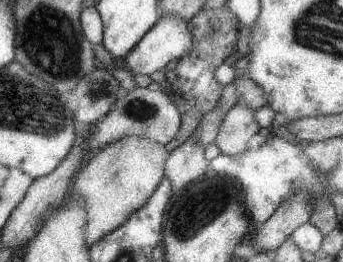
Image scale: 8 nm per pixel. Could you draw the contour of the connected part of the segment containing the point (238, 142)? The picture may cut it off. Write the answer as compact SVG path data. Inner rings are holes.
M235 104L223 115L213 144L219 155L238 155L251 136L260 132L253 119L254 110L238 107Z

